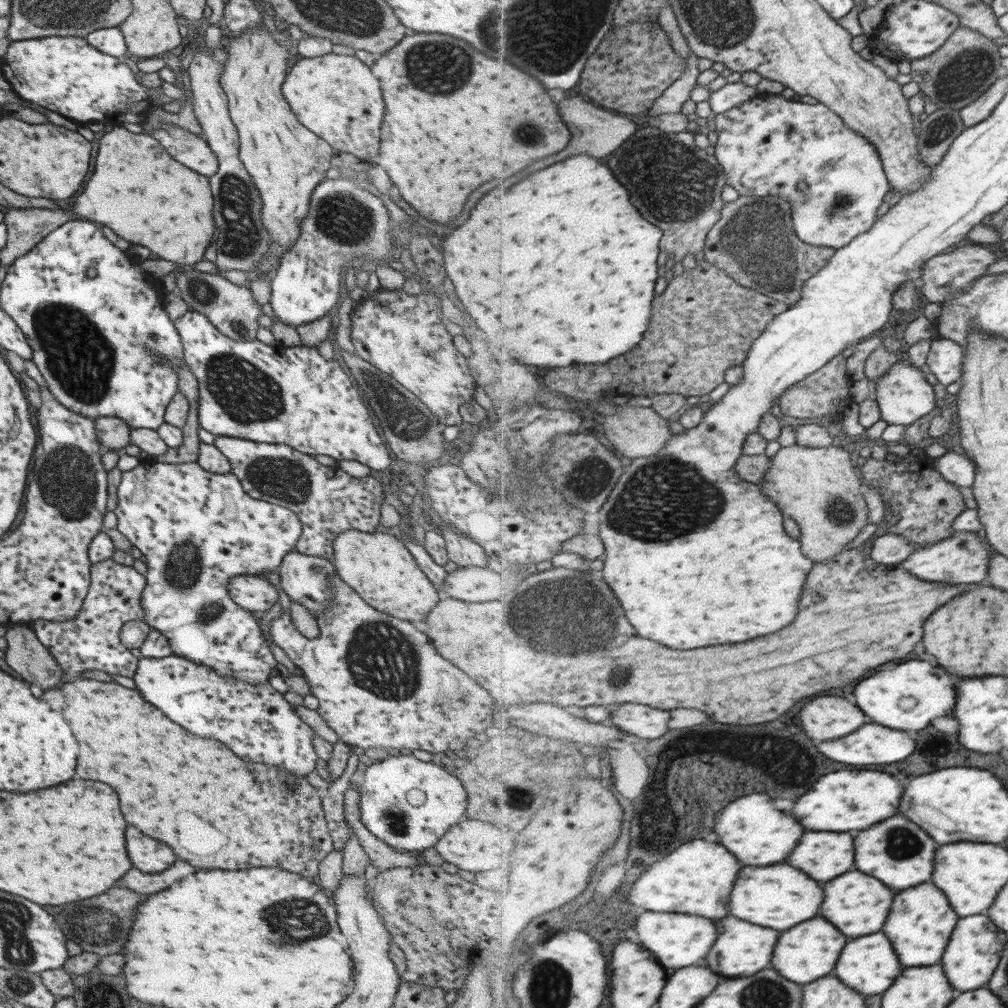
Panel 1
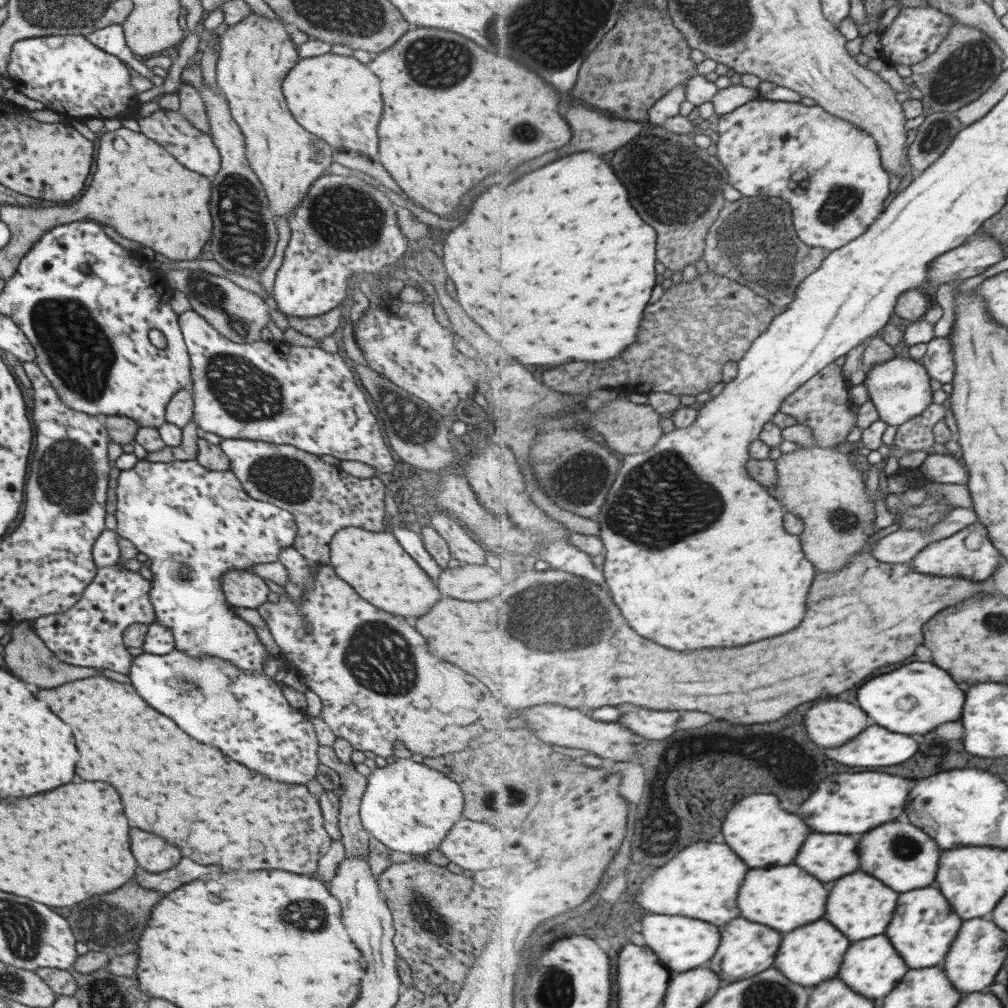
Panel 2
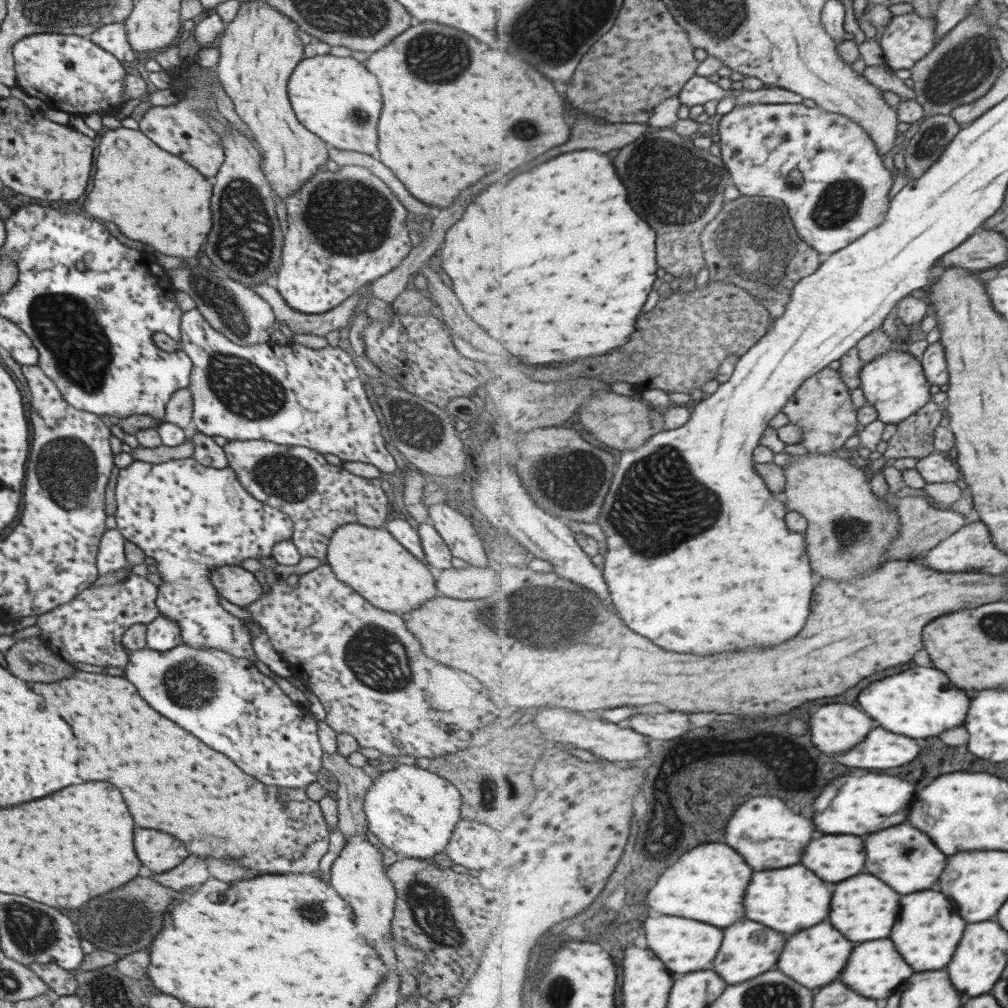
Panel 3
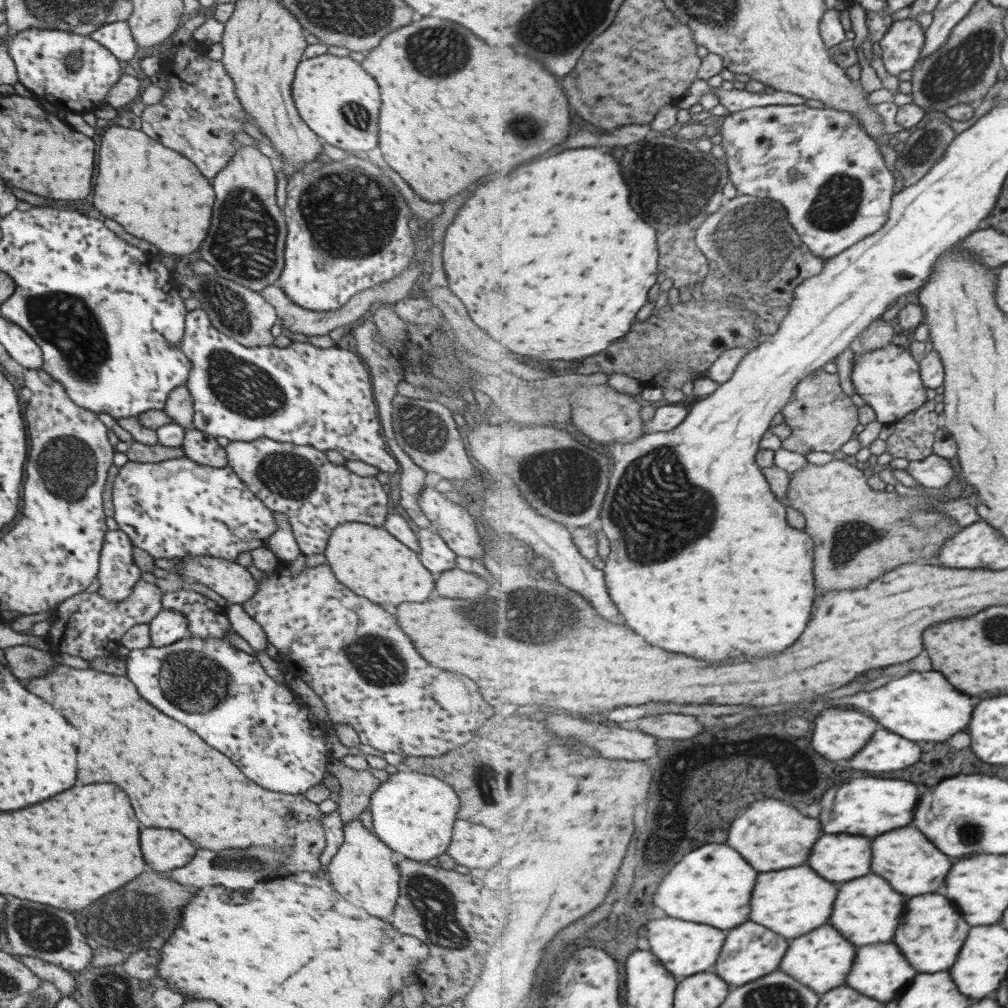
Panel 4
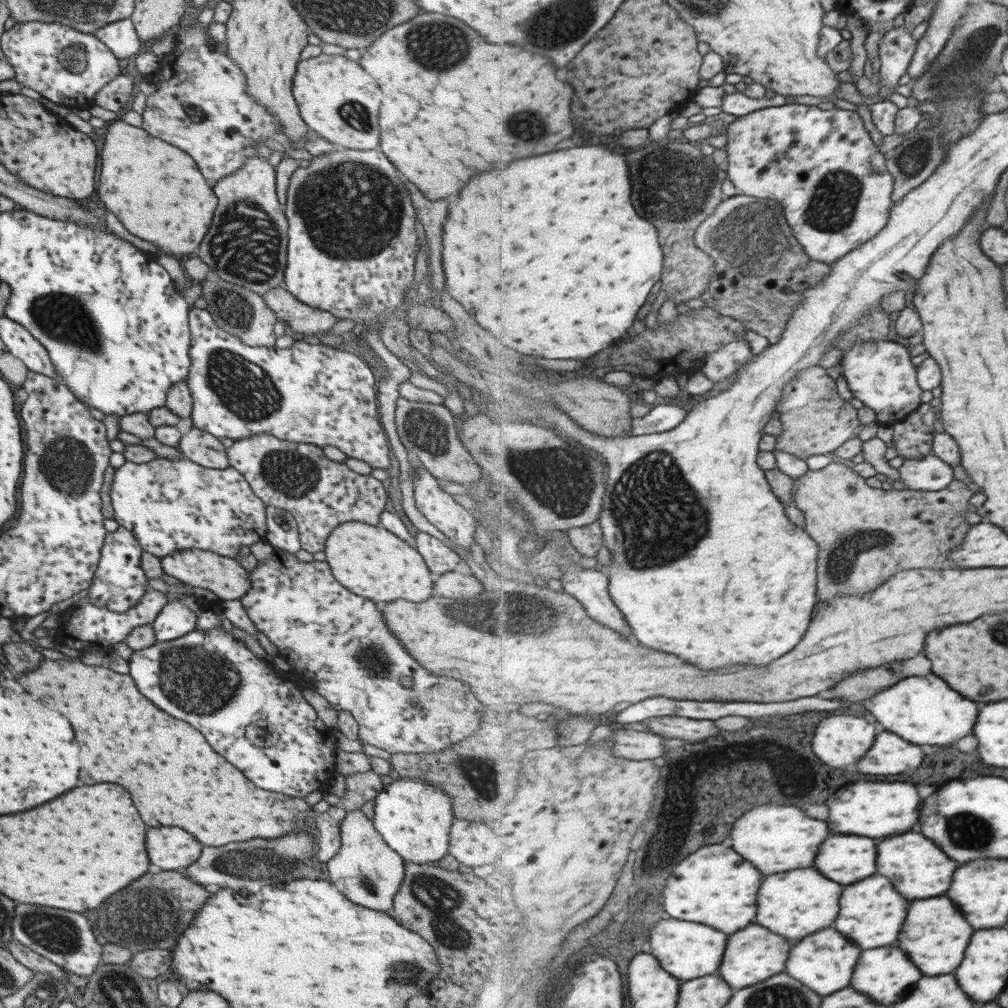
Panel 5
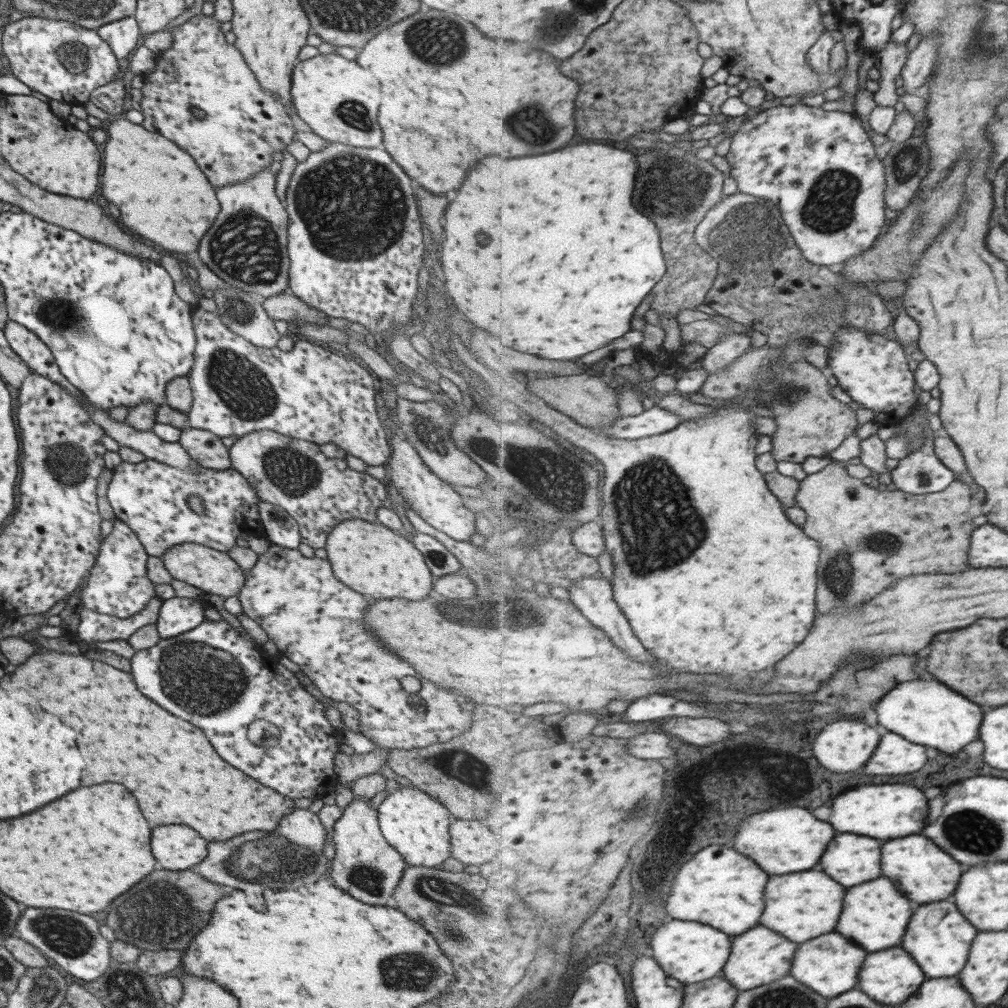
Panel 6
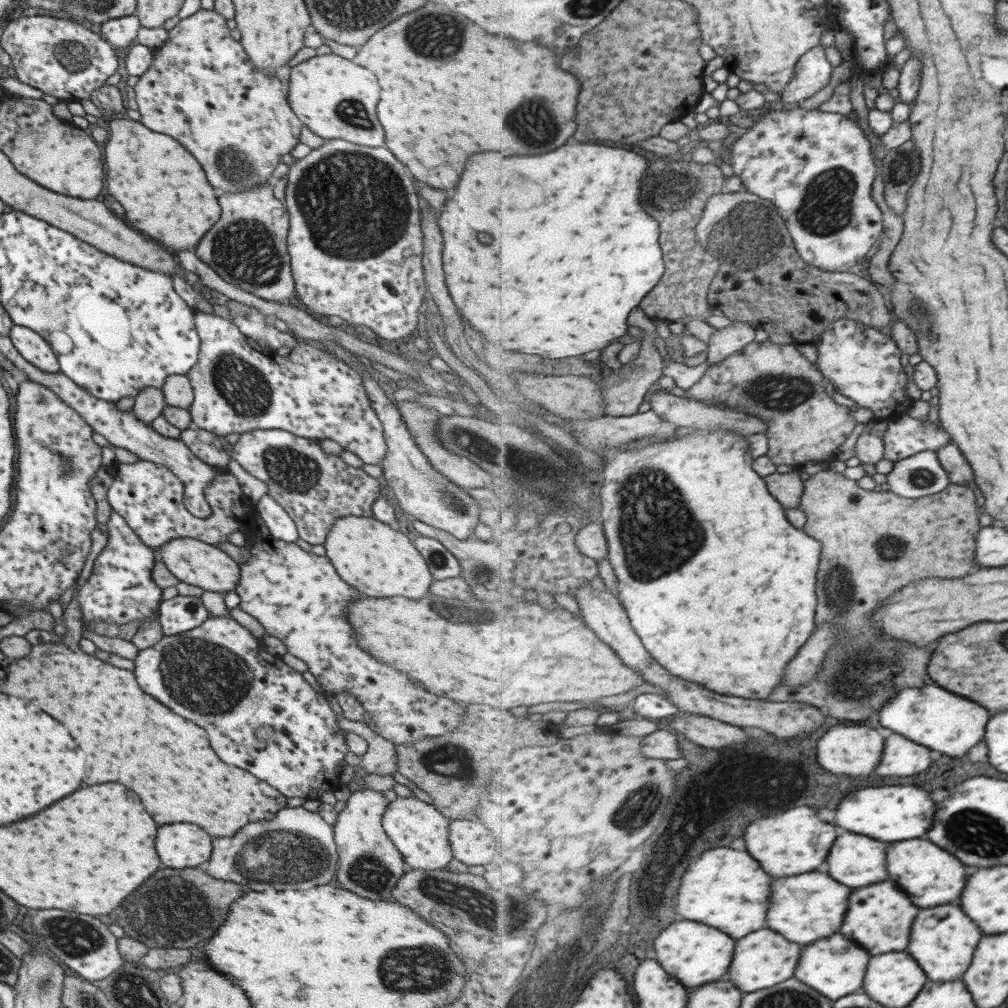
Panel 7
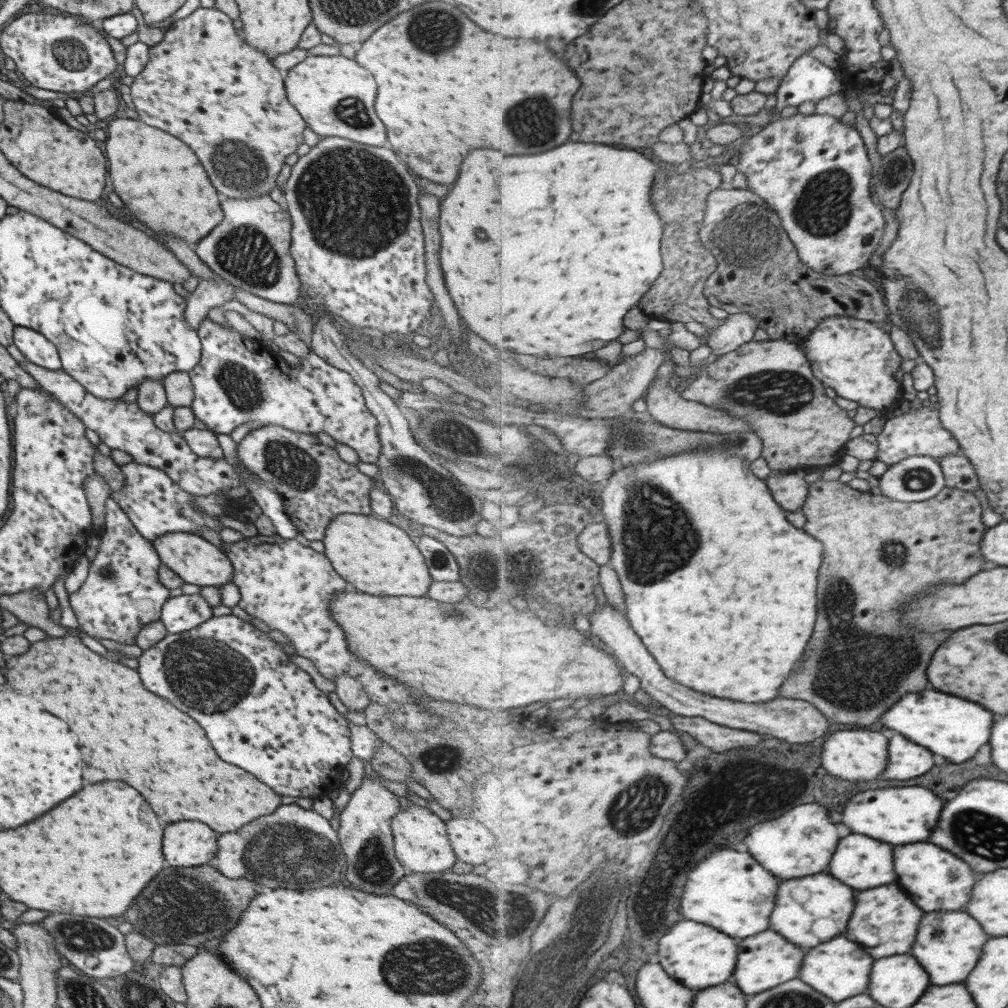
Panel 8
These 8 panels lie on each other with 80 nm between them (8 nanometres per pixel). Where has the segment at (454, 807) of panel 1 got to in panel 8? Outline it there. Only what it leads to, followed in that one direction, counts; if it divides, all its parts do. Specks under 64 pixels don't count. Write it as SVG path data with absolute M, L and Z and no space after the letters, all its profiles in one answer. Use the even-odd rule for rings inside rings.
M411 805L407 809L400 808L390 820L390 827L395 858L407 873L437 873L451 869L455 856L447 842L445 822L431 811L417 805Z

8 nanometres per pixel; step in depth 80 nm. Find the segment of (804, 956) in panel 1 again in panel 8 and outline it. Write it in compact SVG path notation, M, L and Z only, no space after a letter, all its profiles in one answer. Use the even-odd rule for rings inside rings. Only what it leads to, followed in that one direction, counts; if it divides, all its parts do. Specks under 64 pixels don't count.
M833 938L833 942L825 942L817 948L813 948L805 956L805 966L801 968L801 980L809 982L817 992L833 998L835 1002L843 1002L851 996L863 994L869 988L869 976L873 970L875 958L863 952L865 948L857 942L851 942L847 938Z

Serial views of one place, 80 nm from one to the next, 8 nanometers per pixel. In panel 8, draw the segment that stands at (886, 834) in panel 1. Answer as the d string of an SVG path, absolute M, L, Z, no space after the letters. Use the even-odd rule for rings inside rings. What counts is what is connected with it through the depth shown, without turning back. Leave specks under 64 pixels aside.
M917 842L909 846L897 846L895 858L897 858L897 874L899 874L901 884L907 888L913 902L917 902L925 912L963 910L969 904L971 892L977 882L977 874L959 856L935 844Z

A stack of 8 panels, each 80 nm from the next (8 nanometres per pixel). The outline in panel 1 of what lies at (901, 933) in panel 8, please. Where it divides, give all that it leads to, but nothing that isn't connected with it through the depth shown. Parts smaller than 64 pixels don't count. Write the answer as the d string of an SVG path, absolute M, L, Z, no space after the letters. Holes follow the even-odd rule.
M853 870L825 886L825 910L821 910L821 914L829 918L829 922L833 922L843 934L851 938L861 938L883 930L893 906L893 898L893 890L887 888L883 882L869 874Z

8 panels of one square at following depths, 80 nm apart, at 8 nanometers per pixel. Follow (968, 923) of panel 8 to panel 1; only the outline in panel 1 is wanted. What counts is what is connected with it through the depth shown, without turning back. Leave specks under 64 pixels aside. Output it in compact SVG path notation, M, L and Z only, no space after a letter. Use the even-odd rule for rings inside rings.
M927 882L925 886L915 886L913 890L903 890L897 894L897 902L893 902L893 914L889 914L889 926L885 926L885 934L893 946L897 946L905 966L933 966L941 962L957 922L959 916L949 904L945 892Z

